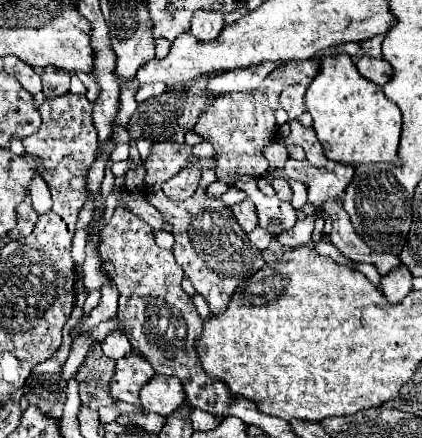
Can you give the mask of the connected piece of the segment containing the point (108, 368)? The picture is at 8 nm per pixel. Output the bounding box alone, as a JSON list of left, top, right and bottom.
[76,344,116,410]

